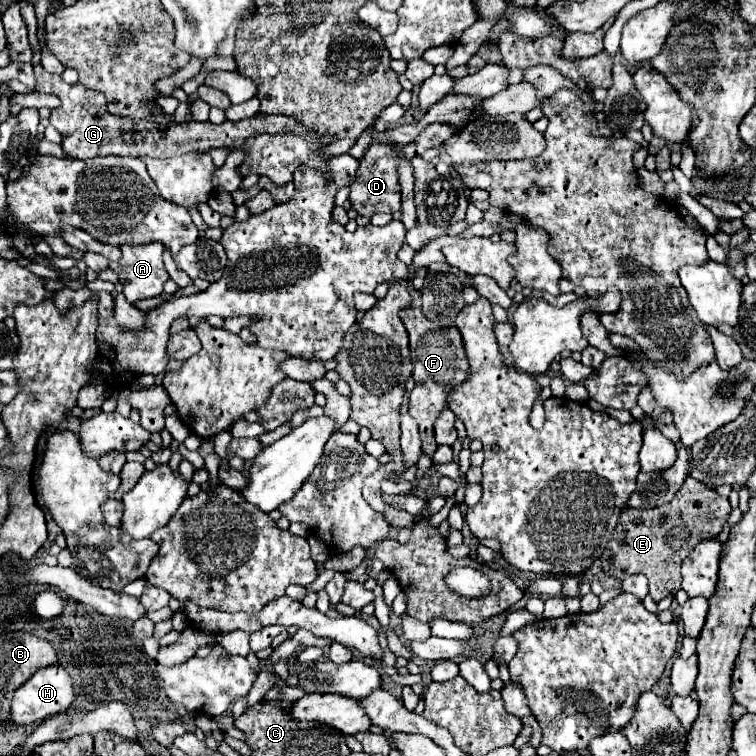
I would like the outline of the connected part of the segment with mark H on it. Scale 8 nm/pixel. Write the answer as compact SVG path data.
M51 664L47 668L37 670L23 686L19 686L13 694L13 702L11 702L11 720L15 724L33 724L33 722L41 722L47 716L65 712L73 702L73 682L71 676L67 674L67 670L61 664Z

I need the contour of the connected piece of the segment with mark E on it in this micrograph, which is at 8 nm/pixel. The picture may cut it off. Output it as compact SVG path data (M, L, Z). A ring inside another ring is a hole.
M687 476L669 504L657 508L625 508L617 532L601 556L603 572L617 580L625 580L631 574L645 574L649 580L649 594L655 602L673 596L681 588L681 560L697 542L717 536L727 522L729 512L731 506L727 498L719 496L693 476Z

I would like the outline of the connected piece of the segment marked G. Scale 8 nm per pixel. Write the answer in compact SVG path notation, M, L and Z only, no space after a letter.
M41 64L35 66L35 80L39 86L39 92L55 94L61 100L61 106L51 110L51 124L59 130L63 136L63 150L71 158L87 160L95 156L129 156L129 158L169 158L169 156L179 156L191 150L211 150L219 146L229 146L229 148L241 148L245 142L253 136L259 134L291 134L297 136L305 142L315 142L315 144L333 144L337 142L335 134L321 134L299 120L285 118L285 116L263 116L263 118L245 118L239 122L225 120L223 124L213 124L209 120L201 122L195 118L175 122L175 116L171 116L171 128L167 128L163 134L157 128L157 122L149 120L133 120L133 118L123 118L115 116L107 110L107 100L101 92L89 90L83 84L65 84L61 76L47 72Z

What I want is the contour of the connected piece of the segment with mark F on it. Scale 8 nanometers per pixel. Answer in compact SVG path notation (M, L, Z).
M406 282L406 288L413 297L413 308L401 312L401 320L409 332L409 344L411 344L411 358L413 358L413 380L415 388L409 396L409 414L419 424L419 434L423 442L423 452L433 456L437 442L433 438L433 424L441 410L447 406L447 396L465 382L465 378L471 374L465 344L461 338L461 332L451 326L447 328L429 328L427 318L423 316L421 293L411 287L411 282Z

